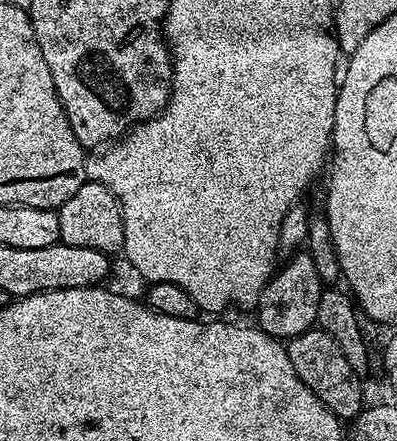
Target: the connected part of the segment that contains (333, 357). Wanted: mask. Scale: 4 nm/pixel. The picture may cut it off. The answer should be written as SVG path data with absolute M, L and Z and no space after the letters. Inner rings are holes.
M321 330L302 332L298 336L289 337L286 353L300 382L304 382L304 386L308 386L308 390L312 390L312 394L316 394L316 398L320 398L320 402L324 402L324 406L328 406L328 410L332 410L339 420L352 422L362 413L364 401L362 384L358 381L361 380L359 373L352 370L348 358L344 358L332 336Z

